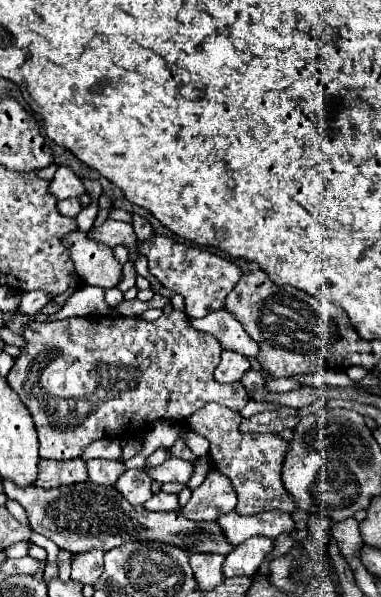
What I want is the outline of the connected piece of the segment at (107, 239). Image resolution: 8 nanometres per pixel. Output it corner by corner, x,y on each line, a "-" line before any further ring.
106,220
96,232
88,234
90,238
110,246
110,248
116,248
116,246
124,246
128,248
130,254
136,254
138,248
136,248
136,234
134,234
134,228
130,222
116,222
116,220

